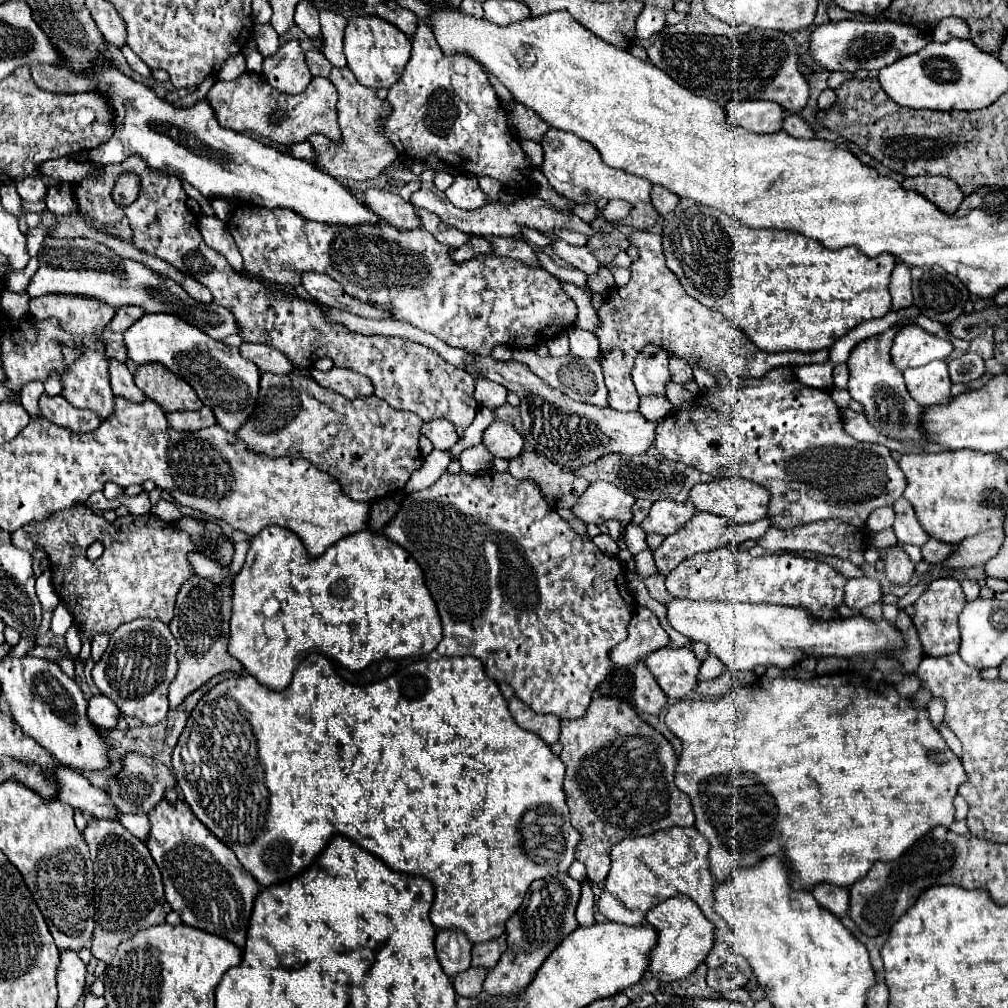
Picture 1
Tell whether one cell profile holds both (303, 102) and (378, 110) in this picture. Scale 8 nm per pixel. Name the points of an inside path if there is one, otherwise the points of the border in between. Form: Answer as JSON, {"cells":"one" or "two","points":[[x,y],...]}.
{"cells":"two","points":[[309,140],[313,134],[326,135],[326,137],[333,140],[341,138],[341,131],[337,124],[337,89],[326,77],[313,76]]}

